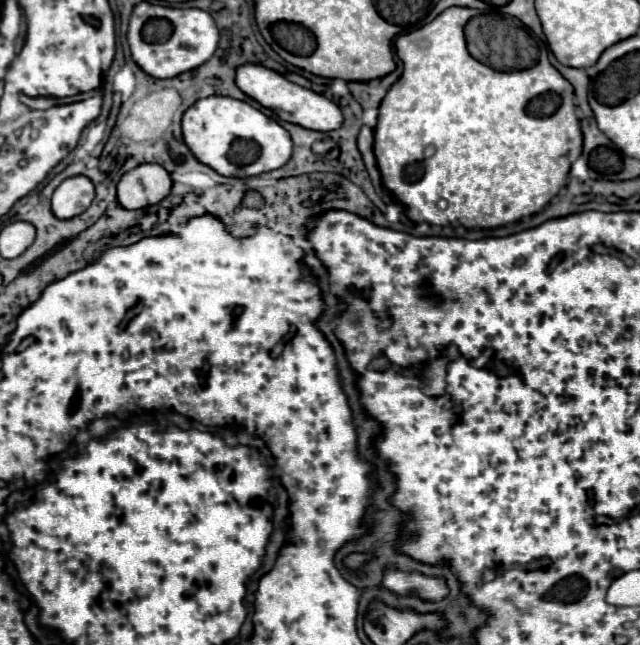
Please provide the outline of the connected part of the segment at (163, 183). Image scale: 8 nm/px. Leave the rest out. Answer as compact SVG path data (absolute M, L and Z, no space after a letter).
M140 164L118 182L118 202L126 210L154 206L170 194L172 178L160 164Z

